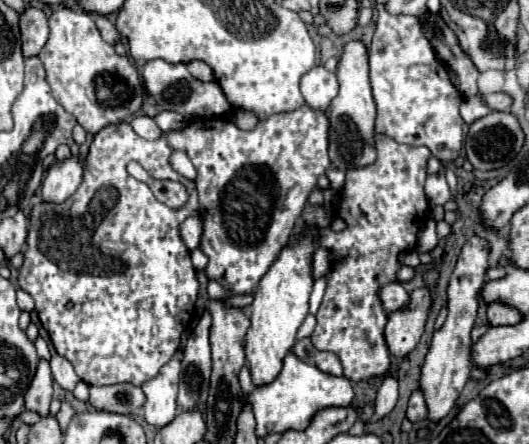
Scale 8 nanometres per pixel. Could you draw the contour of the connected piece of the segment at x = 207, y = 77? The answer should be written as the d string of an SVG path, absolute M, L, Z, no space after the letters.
M191 61L191 63L187 63L187 67L189 67L189 73L195 79L199 79L203 83L213 81L213 71L211 71L211 67L207 63L203 63L203 61Z

